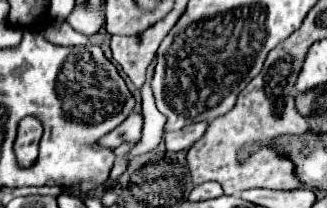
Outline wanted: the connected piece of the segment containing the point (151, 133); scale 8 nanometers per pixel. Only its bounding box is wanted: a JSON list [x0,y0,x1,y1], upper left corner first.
[127,58,164,162]

